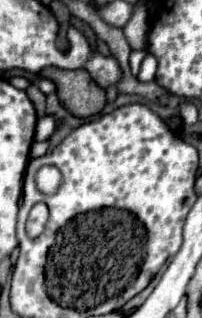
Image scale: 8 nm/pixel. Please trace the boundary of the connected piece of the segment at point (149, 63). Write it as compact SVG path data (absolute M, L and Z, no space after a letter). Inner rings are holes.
M146 55L146 59L142 61L142 67L140 67L140 75L138 75L138 79L140 81L152 81L154 79L154 75L156 75L156 57L154 55Z

